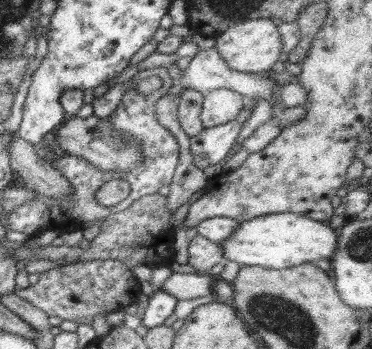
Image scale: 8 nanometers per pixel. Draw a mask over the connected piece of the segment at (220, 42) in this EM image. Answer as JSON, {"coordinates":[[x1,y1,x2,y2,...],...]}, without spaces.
{"coordinates":[[266,18,231,24,215,36,214,47,231,70,247,73,263,73,272,70,283,51,283,42,278,27]]}

